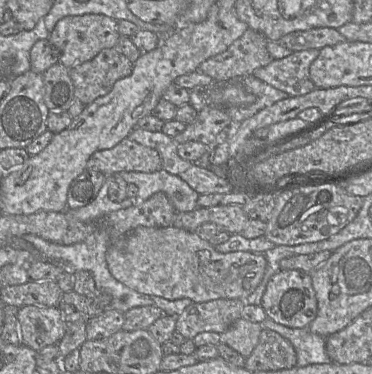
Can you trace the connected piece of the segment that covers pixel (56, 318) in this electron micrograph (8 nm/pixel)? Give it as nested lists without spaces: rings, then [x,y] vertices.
[[[26,305],[16,310],[22,345],[35,351],[55,344],[67,331],[68,323],[58,306]]]

